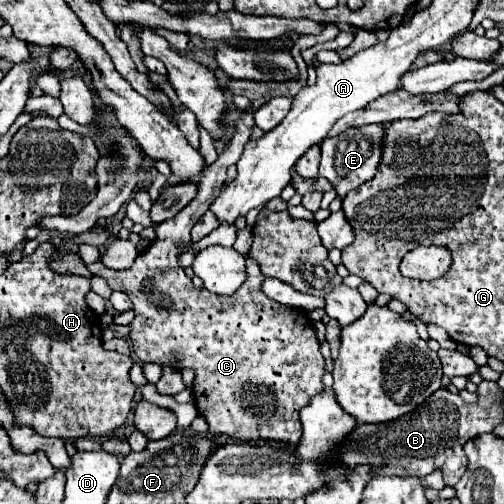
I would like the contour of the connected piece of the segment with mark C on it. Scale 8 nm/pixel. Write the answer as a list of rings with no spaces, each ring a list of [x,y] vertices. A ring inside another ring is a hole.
[[[248,109],[242,117],[234,123],[234,135],[226,143],[222,155],[212,163],[206,165],[202,171],[202,179],[198,183],[198,195],[186,209],[172,217],[170,221],[162,221],[156,225],[158,241],[142,251],[134,265],[126,271],[114,271],[104,267],[102,261],[86,265],[92,275],[106,279],[112,289],[120,289],[130,295],[134,303],[134,321],[130,323],[130,339],[134,353],[144,363],[160,363],[174,369],[194,369],[194,399],[198,413],[206,419],[210,433],[226,435],[240,441],[282,441],[290,447],[296,447],[302,435],[300,425],[300,409],[318,393],[324,391],[322,375],[324,375],[324,357],[320,353],[320,343],[316,339],[316,331],[308,319],[308,315],[300,309],[290,309],[286,305],[278,305],[270,301],[260,289],[264,275],[260,273],[258,261],[248,257],[248,277],[244,285],[234,295],[216,295],[208,289],[196,289],[192,281],[186,277],[184,269],[178,265],[178,247],[176,243],[190,243],[190,229],[194,223],[208,211],[210,201],[218,197],[222,185],[226,183],[226,169],[232,163],[238,163],[244,145],[250,141],[254,129],[254,111]]]

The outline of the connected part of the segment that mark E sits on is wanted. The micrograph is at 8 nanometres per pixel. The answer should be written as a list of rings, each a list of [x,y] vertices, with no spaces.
[[[366,125],[366,127],[346,129],[338,137],[322,141],[322,145],[320,145],[320,149],[322,149],[320,175],[332,183],[332,187],[340,199],[344,199],[348,191],[360,187],[370,177],[374,177],[374,169],[378,167],[380,145],[382,145],[382,125]]]

